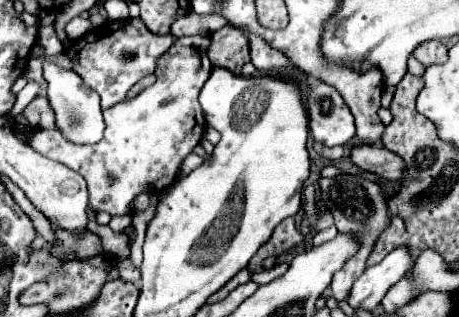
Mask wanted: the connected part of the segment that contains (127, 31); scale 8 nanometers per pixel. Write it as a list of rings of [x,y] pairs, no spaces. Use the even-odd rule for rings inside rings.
[[[140,19],[108,21],[90,33],[92,34],[82,37],[76,45],[70,47],[74,49],[74,53],[76,53],[76,47],[82,47],[78,51],[77,62],[73,69],[84,79],[84,83],[90,89],[94,89],[100,95],[102,109],[108,109],[124,101],[128,89],[144,75],[154,73],[160,55],[164,55],[164,51],[168,51],[168,47],[174,43],[172,35],[150,33]]]

